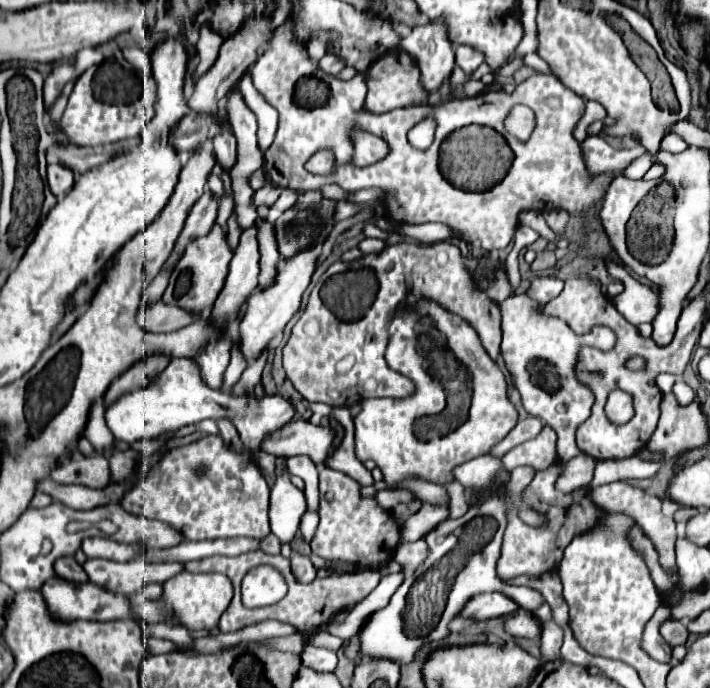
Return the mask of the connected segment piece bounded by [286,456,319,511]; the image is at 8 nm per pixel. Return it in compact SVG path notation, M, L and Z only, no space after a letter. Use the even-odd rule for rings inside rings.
M295 456L286 460L287 469L290 474L300 476L304 480L307 507L310 510L318 511L319 488L318 488L318 466L308 456Z

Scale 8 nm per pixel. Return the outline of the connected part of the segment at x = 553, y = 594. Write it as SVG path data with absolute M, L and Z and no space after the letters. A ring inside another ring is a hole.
M548 572L542 578L520 576L520 578L514 578L510 582L514 582L514 586L530 586L530 588L536 588L538 592L542 592L542 596L546 598L546 602L552 608L552 622L558 624L560 628L566 626L568 610L566 610L566 602L564 602L564 596L562 596L562 582L560 582L556 572L554 574Z

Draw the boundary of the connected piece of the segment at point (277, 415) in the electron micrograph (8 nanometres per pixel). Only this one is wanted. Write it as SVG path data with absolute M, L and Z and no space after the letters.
M174 358L166 366L166 370L160 374L158 382L140 388L128 396L122 396L116 406L110 406L106 410L106 424L112 430L116 440L122 442L136 442L136 440L152 440L168 430L180 430L182 426L196 424L204 418L230 418L234 426L238 428L240 440L246 450L258 450L260 442L266 434L272 434L286 426L292 416L294 408L292 404L282 398L280 394L276 396L264 396L262 400L256 400L255 395L230 396L218 390L208 388L208 384L200 378L200 368L196 366L194 360L188 358Z

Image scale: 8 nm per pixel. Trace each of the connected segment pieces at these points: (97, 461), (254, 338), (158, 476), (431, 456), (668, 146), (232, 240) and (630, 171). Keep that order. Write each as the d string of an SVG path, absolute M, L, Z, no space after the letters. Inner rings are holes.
M76 456L52 470L50 478L60 484L82 484L88 488L104 488L112 482L108 460L104 456Z
M310 246L310 248L302 250L302 252L298 252L296 256L288 258L288 260L282 260L284 266L280 268L280 272L276 276L276 282L270 288L256 292L246 302L246 312L244 312L244 318L240 320L240 350L242 350L242 354L246 356L248 362L254 362L260 356L260 352L264 348L268 348L268 344L270 344L270 340L274 336L282 336L286 322L300 308L302 294L308 288L310 278L312 278L314 270L316 270L318 250L320 250L320 246Z
M204 436L198 442L170 450L146 478L132 488L122 508L130 514L162 520L180 530L188 540L216 538L266 538L268 526L268 486L260 466L248 452L234 452L224 446L220 436ZM200 468L204 468L200 472Z
M408 302L408 308L402 308L398 314L396 332L390 336L390 344L386 348L386 364L388 368L406 374L416 384L416 394L412 398L396 400L396 398L368 398L362 401L360 414L354 418L356 428L356 456L360 460L374 460L378 468L384 474L384 480L388 484L396 484L402 480L408 480L410 476L422 476L430 482L444 484L452 480L452 468L488 454L494 444L498 444L514 426L518 420L516 408L510 404L506 396L506 378L496 366L496 362L482 350L482 344L474 332L474 328L462 320L456 314L450 314L442 310L436 302ZM428 316L434 324L440 336L444 336L446 350L452 354L454 360L458 360L470 374L472 380L472 404L468 418L462 426L448 432L446 436L432 438L428 442L422 442L414 434L414 420L424 414L438 414L444 410L444 388L434 382L434 378L424 368L424 358L418 352L418 340L420 334L416 330L416 324Z
M676 134L664 136L664 140L660 144L660 150L668 150L668 152L682 152L684 148L688 148L688 144L680 136L676 136Z
M232 214L230 216L230 220L228 220L228 244L232 246L232 250L238 246L238 238L240 238L240 228L238 228L238 224L236 224L236 216Z
M648 152L646 156L642 156L642 158L638 158L632 163L630 168L626 168L624 171L624 175L630 179L642 179L651 167L651 159L653 158L653 153Z

